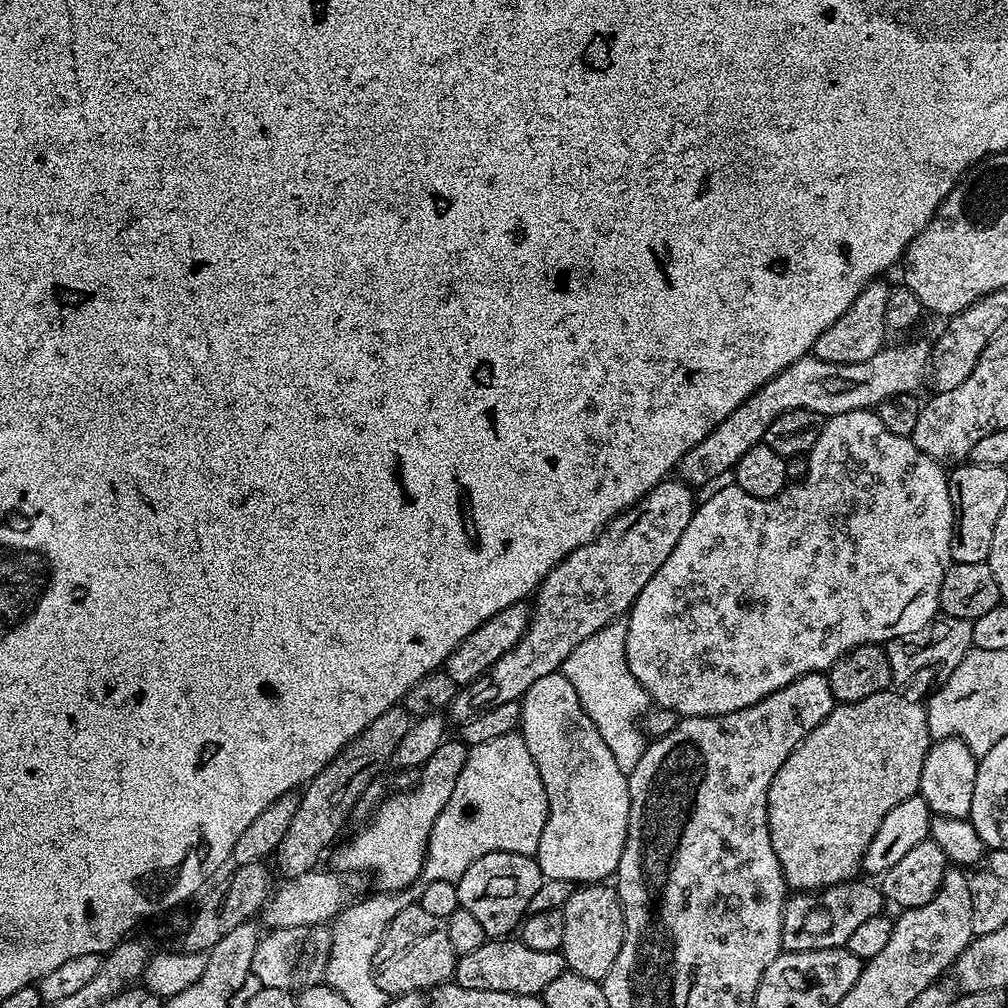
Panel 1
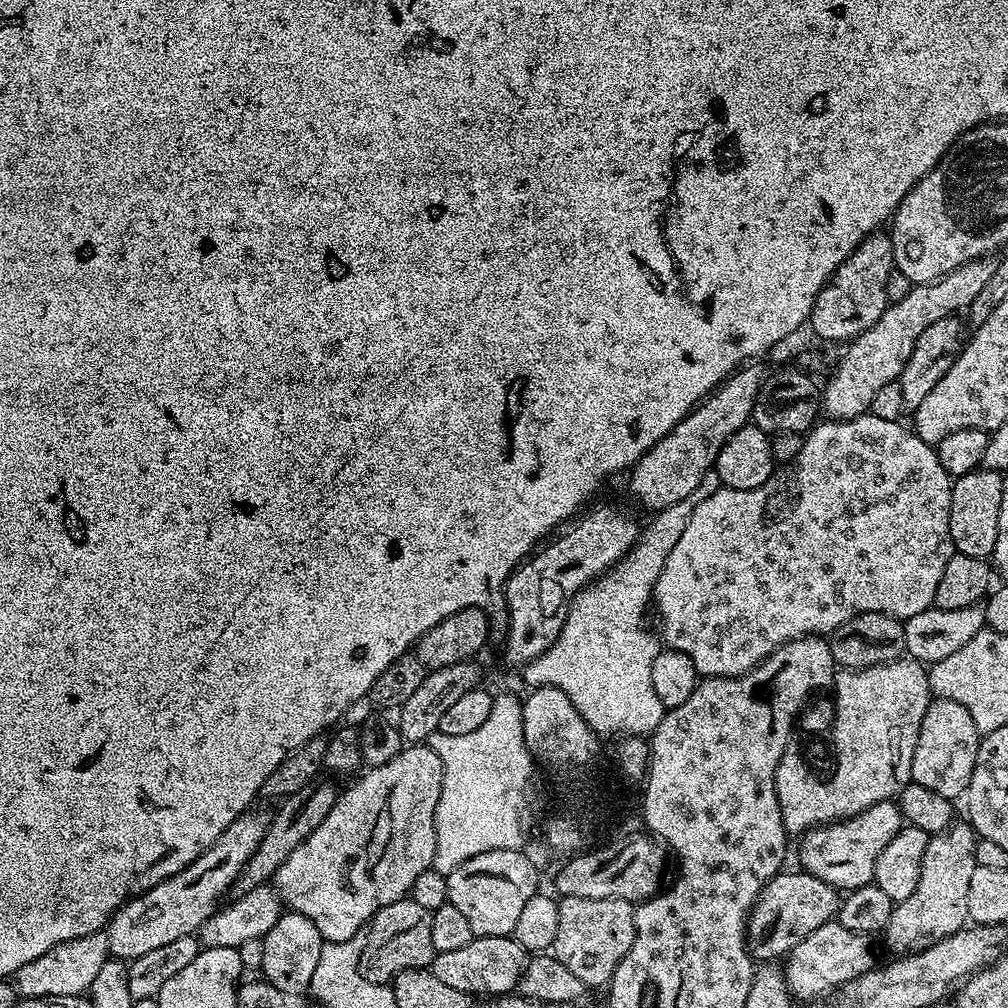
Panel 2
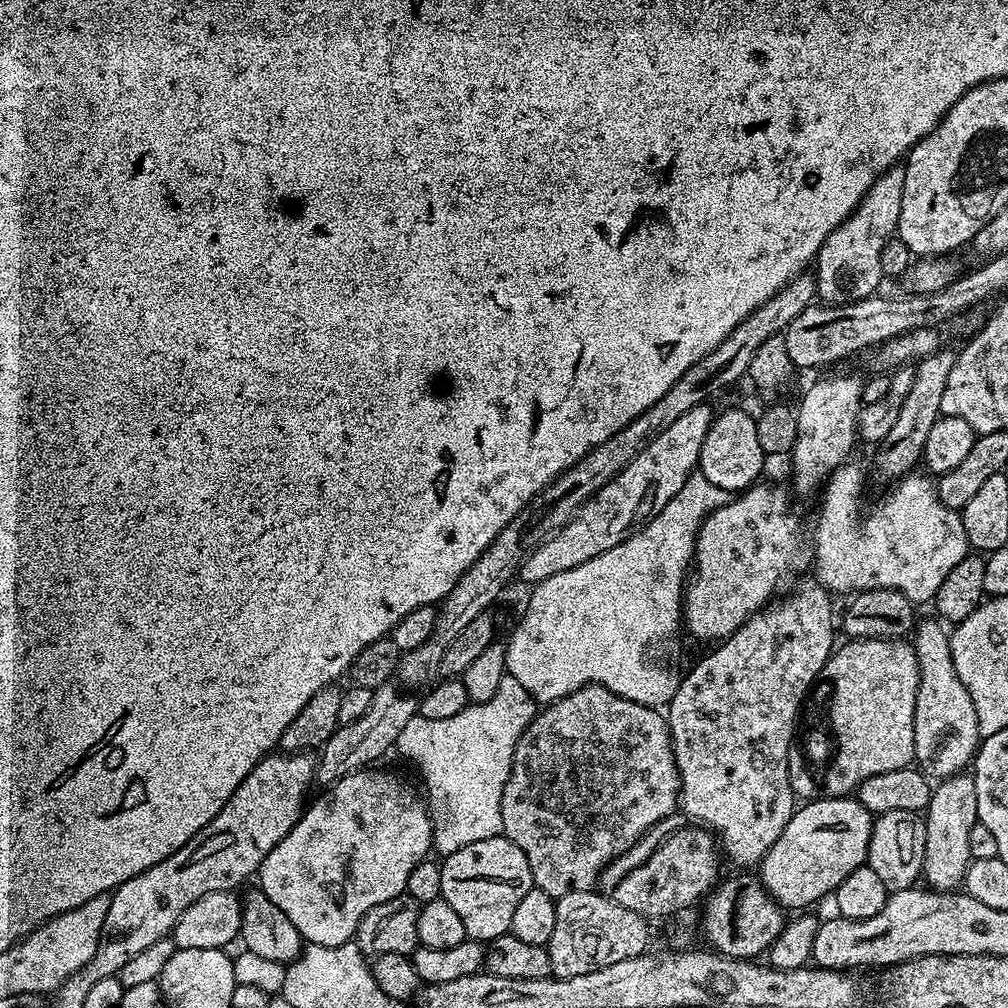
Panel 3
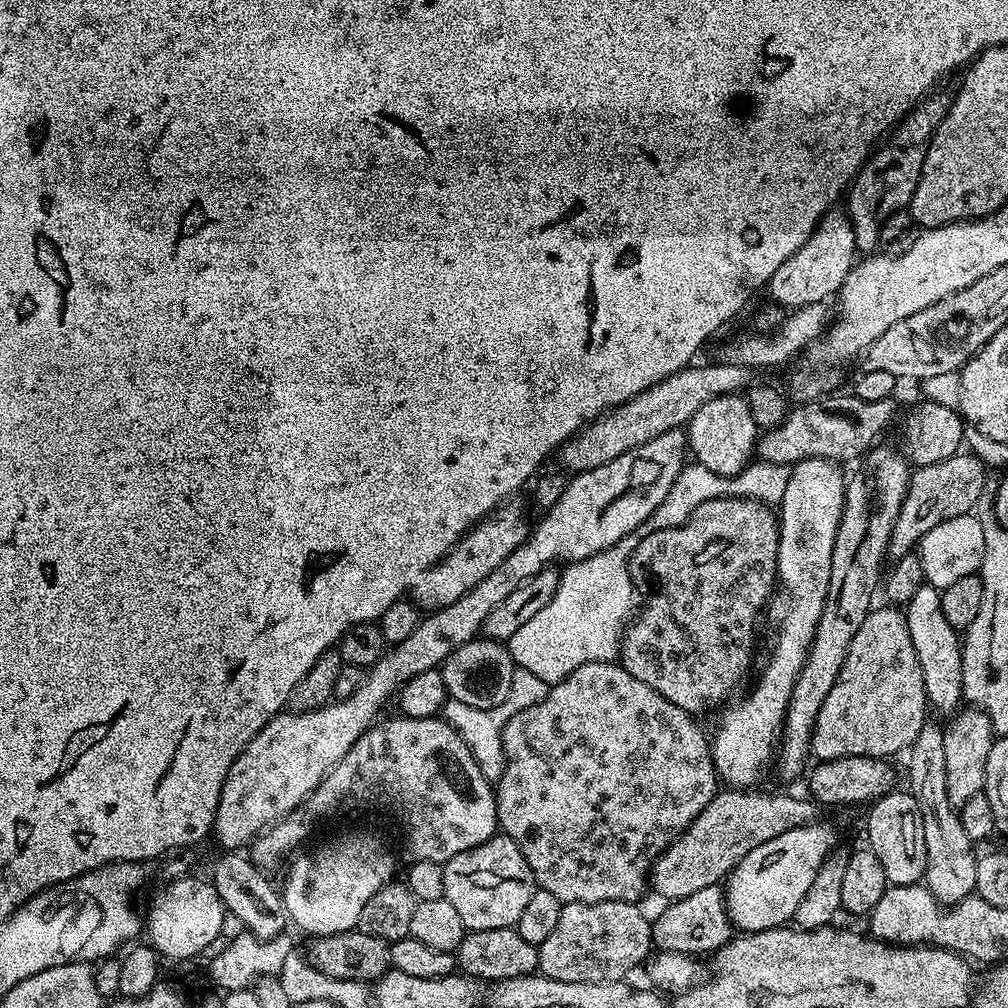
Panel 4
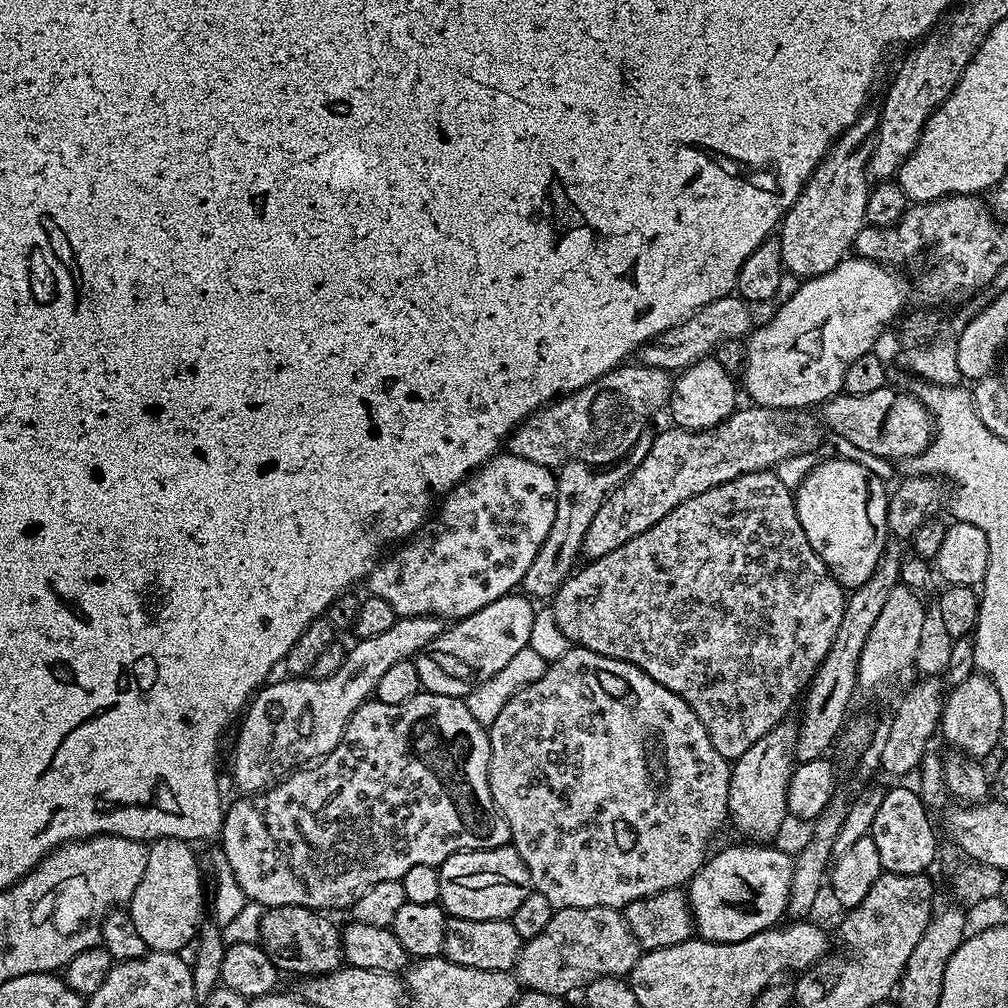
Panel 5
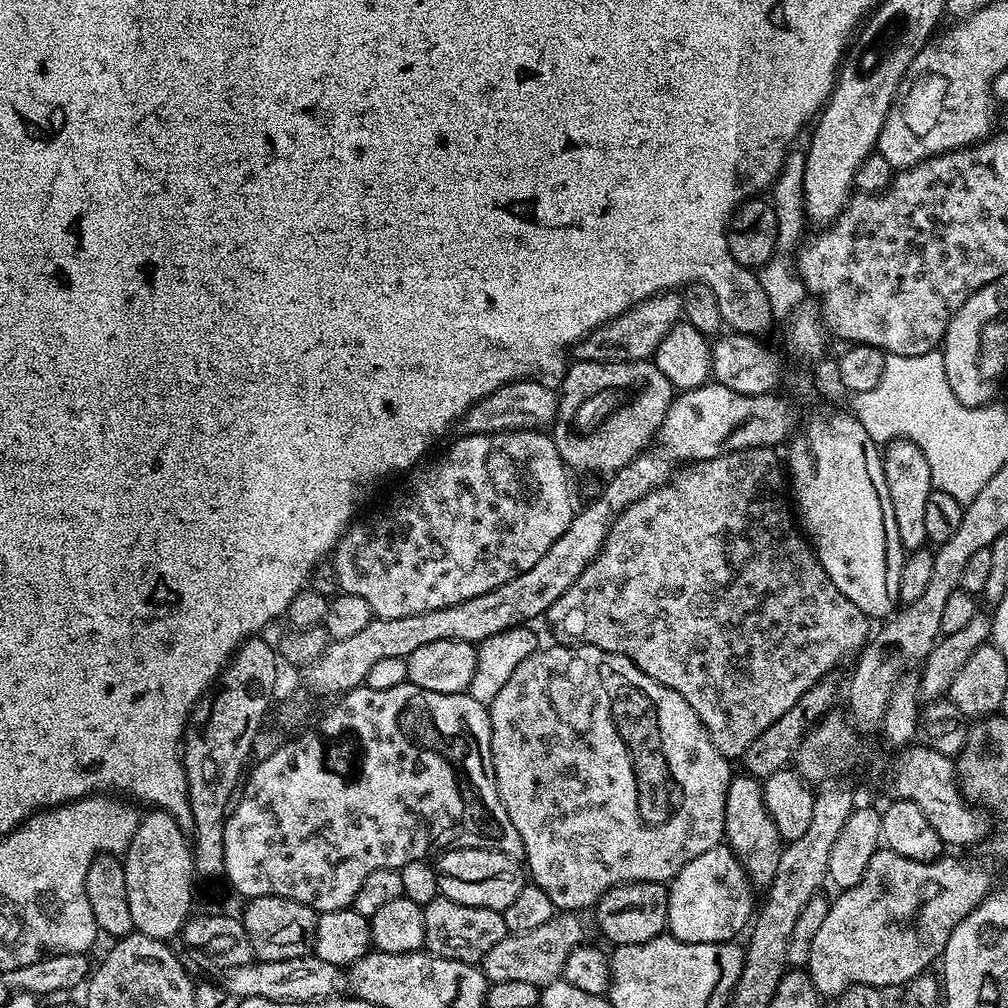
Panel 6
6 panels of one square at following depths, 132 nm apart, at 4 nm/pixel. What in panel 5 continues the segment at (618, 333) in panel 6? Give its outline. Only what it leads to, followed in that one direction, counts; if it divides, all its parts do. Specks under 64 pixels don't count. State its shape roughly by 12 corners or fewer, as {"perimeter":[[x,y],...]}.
{"perimeter":[[736,294],[646,341],[639,363],[669,374],[743,341],[753,309]]}

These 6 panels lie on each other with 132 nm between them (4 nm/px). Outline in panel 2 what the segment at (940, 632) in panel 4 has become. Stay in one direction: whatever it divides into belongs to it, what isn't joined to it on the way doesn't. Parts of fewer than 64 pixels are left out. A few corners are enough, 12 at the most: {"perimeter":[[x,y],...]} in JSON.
{"perimeter":[[933,699],[918,730],[911,783],[955,801],[981,739],[953,700]]}

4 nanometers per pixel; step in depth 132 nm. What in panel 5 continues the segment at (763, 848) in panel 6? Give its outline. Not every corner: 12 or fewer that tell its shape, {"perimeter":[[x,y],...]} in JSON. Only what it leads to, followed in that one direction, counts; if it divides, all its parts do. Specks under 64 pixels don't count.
{"perimeter":[[797,725],[731,765],[728,815],[756,842],[790,815]]}

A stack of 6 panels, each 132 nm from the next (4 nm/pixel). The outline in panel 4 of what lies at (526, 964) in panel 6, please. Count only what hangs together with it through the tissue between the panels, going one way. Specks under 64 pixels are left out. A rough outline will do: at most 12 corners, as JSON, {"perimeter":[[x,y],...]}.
{"perimeter":[[621,900],[566,904],[538,946],[558,982],[625,979],[652,920]]}

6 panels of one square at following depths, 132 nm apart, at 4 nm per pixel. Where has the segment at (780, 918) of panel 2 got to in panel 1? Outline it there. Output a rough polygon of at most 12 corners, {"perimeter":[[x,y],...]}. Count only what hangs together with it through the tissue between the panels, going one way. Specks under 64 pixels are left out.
{"perimeter":[[861,878],[787,897],[787,951],[843,948],[885,911]]}

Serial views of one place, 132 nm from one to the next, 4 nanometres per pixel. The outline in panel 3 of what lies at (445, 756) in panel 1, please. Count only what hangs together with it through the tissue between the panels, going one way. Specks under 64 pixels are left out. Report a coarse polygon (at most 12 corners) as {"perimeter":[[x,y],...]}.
{"perimeter":[[361,770],[305,807],[259,891],[342,946],[433,851],[425,801]]}

